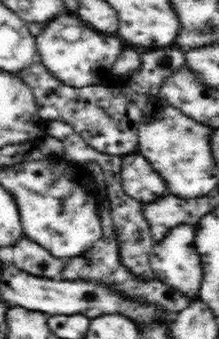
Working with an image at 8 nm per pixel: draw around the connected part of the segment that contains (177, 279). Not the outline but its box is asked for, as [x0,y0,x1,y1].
[151,224,202,302]

